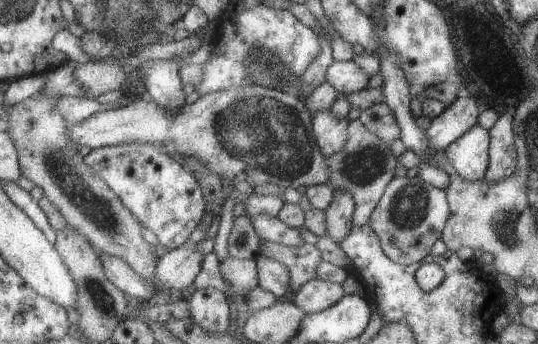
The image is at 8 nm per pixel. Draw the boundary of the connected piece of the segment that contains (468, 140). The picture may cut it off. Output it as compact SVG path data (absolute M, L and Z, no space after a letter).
M475 125L445 149L450 165L466 181L480 181L488 165L489 131Z

